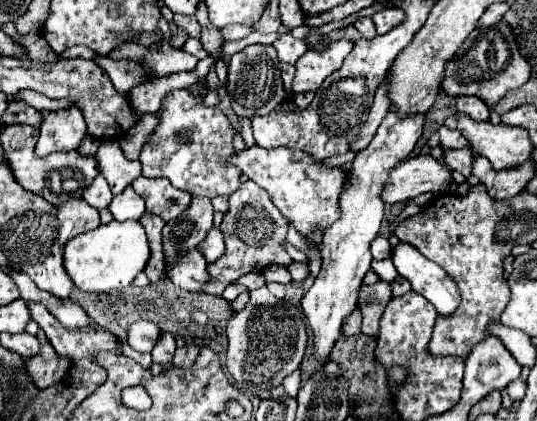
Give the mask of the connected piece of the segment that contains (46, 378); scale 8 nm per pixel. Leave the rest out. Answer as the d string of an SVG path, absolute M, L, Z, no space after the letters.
M43 330L37 332L37 338L41 342L41 350L35 358L27 360L27 374L31 376L31 380L35 382L37 388L49 388L49 386L57 384L59 380L63 380L71 362L69 362L69 358L61 358L59 354L55 354L55 350Z

